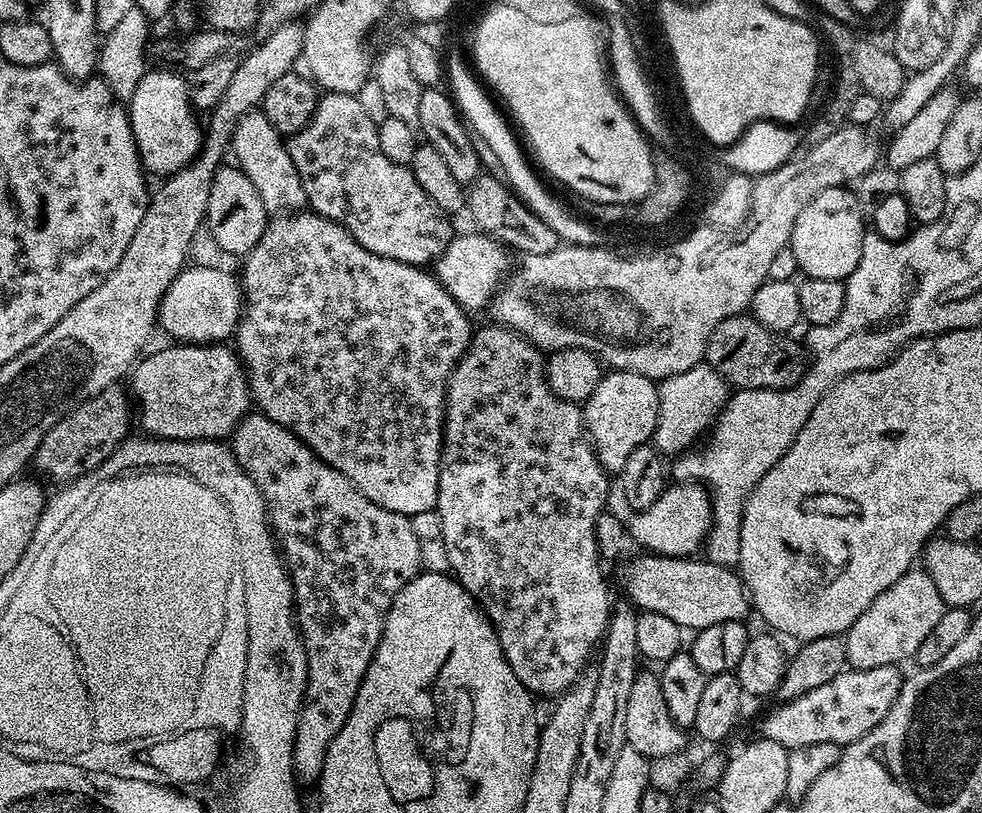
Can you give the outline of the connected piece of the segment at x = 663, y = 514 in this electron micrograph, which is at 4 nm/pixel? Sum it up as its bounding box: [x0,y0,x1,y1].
[630,482,714,558]

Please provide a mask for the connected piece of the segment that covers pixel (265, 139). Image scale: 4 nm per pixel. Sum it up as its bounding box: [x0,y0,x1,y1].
[230,110,305,210]

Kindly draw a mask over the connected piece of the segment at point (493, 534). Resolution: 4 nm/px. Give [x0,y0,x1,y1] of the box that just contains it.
[435,326,610,694]

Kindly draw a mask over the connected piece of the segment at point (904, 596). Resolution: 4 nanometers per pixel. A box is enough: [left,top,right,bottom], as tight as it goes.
[844,570,946,669]

